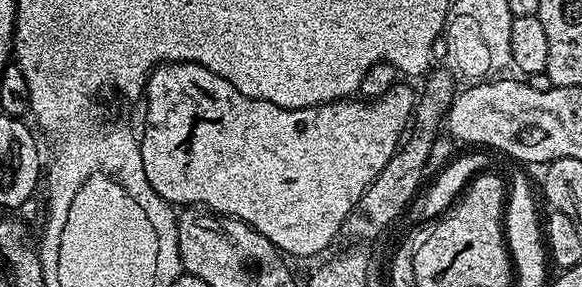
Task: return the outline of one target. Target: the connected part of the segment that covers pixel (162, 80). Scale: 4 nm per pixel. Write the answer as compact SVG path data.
M160 64L154 69L150 76L150 81L146 84L144 93L144 101L146 100L146 129L143 130L142 136L140 132L140 143L142 145L142 161L144 162L144 174L148 174L148 182L152 186L152 190L156 190L156 194L160 194L160 198L164 198L172 206L197 206L203 210L209 210L219 216L232 216L235 220L243 220L248 226L255 228L260 234L264 234L264 238L268 238L268 242L272 242L278 247L279 253L290 256L314 256L317 252L322 252L334 239L339 239L342 223L348 218L348 214L356 206L356 202L360 202L360 198L364 194L364 190L368 190L368 186L376 178L376 174L380 174L380 170L384 170L388 166L388 162L393 158L395 152L400 146L400 139L403 137L406 122L411 121L412 115L416 110L416 92L409 88L406 82L393 84L391 88L385 92L380 98L367 102L362 98L347 98L345 100L333 100L330 104L317 104L311 108L285 108L284 106L276 106L272 102L264 102L263 100L253 100L244 94L240 94L240 90L236 90L236 86L232 86L232 82L228 82L224 78L220 78L220 74L212 74L212 70L208 70L199 64Z

